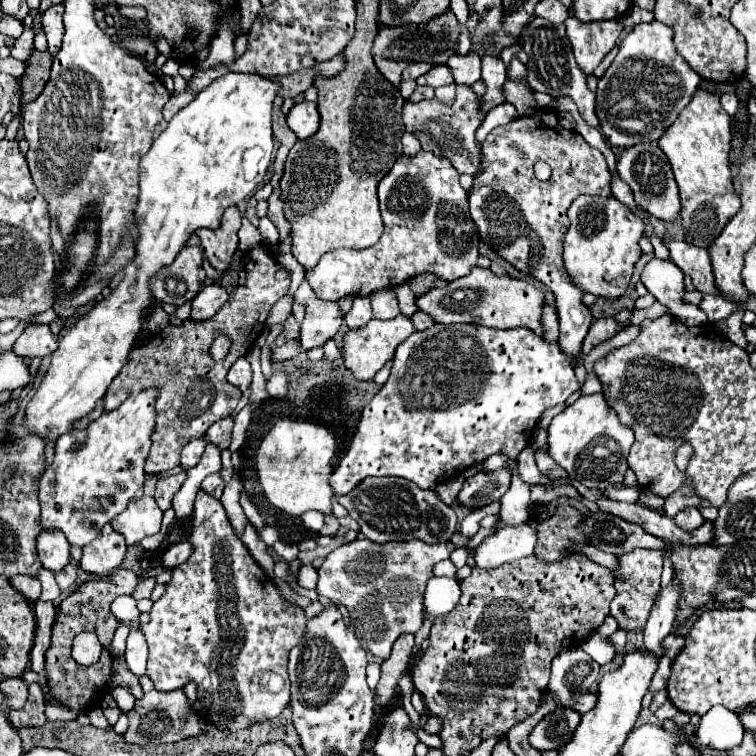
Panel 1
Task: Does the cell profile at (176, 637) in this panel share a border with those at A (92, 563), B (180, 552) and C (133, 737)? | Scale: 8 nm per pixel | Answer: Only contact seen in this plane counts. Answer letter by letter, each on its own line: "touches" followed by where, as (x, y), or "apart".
A: apart
B: touches (187, 557)
C: touches (167, 691)

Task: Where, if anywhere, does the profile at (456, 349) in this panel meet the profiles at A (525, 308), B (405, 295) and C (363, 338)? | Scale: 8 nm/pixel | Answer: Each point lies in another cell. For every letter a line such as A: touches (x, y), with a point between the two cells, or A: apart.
A: touches (492, 327)
B: apart
C: touches (401, 343)

